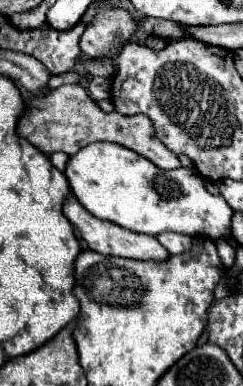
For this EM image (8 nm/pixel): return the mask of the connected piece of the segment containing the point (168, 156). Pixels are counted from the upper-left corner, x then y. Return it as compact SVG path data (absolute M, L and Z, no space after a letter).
M63 84L43 96L33 96L31 104L27 104L23 116L17 122L17 134L29 140L35 148L39 148L45 154L53 152L65 152L65 154L75 154L81 146L105 140L105 142L115 142L121 144L147 160L151 160L155 166L173 170L179 168L181 162L177 154L173 154L157 136L153 130L153 124L147 116L121 116L117 112L105 114L97 102L79 86L79 84Z

